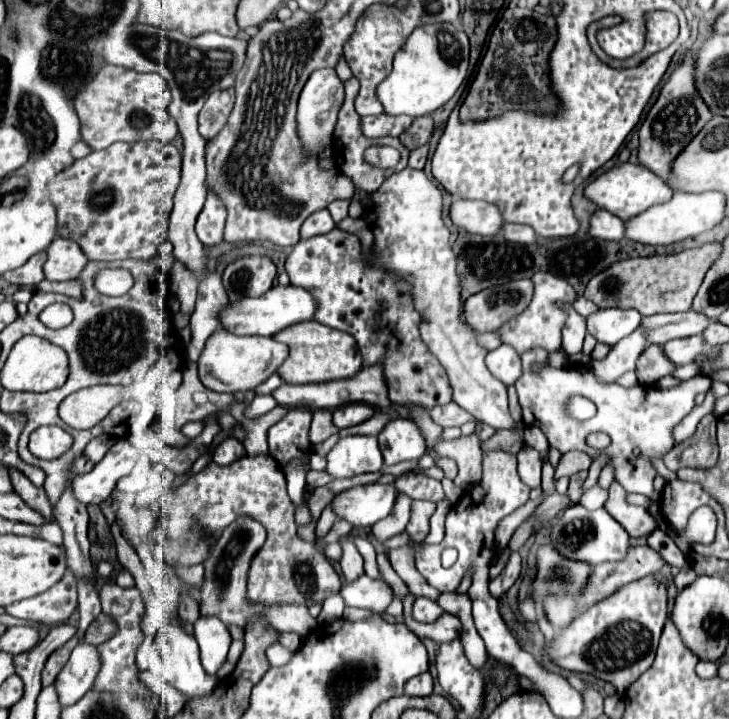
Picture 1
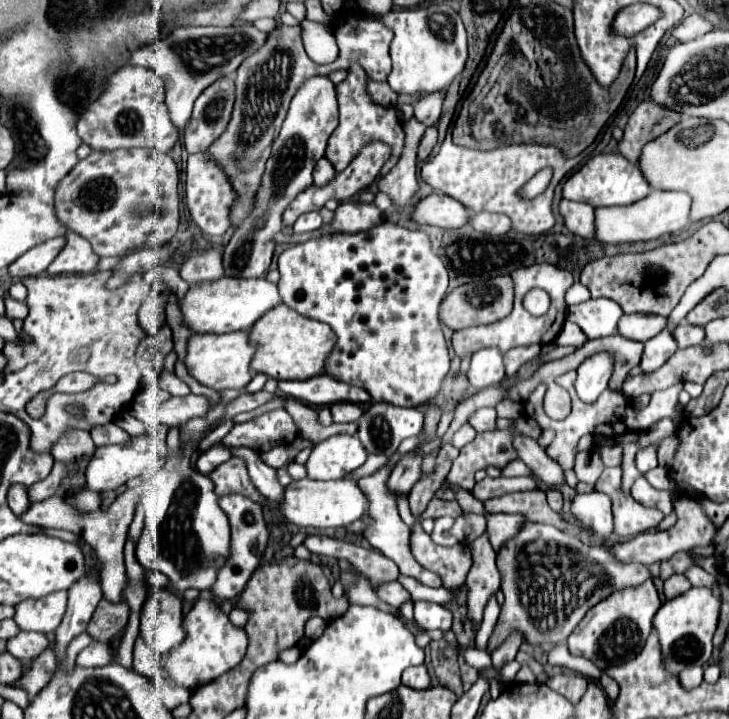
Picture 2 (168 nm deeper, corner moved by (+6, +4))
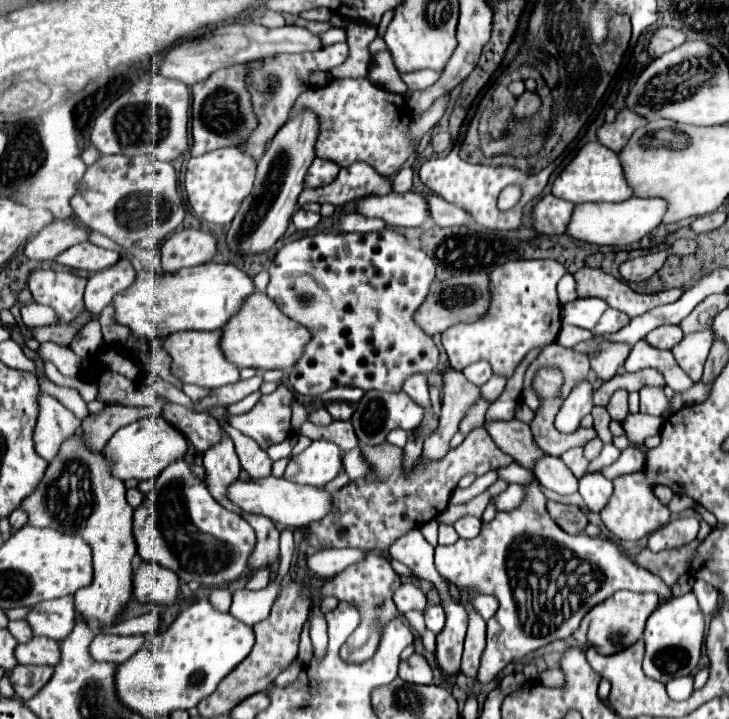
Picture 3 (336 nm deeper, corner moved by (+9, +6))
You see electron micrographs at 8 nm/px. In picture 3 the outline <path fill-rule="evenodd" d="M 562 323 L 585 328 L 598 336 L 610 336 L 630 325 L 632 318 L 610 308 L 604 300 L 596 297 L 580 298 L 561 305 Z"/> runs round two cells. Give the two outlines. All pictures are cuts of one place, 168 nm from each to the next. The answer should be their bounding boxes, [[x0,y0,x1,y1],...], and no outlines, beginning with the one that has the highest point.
[[561,297,608,334],[594,307,632,336]]

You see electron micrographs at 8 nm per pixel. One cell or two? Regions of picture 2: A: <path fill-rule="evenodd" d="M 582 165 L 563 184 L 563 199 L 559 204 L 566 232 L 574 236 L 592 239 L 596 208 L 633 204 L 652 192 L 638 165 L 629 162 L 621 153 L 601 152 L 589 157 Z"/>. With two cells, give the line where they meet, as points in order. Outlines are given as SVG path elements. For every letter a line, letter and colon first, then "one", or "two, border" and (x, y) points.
A: two, border (563, 199), (583, 201), (594, 209)

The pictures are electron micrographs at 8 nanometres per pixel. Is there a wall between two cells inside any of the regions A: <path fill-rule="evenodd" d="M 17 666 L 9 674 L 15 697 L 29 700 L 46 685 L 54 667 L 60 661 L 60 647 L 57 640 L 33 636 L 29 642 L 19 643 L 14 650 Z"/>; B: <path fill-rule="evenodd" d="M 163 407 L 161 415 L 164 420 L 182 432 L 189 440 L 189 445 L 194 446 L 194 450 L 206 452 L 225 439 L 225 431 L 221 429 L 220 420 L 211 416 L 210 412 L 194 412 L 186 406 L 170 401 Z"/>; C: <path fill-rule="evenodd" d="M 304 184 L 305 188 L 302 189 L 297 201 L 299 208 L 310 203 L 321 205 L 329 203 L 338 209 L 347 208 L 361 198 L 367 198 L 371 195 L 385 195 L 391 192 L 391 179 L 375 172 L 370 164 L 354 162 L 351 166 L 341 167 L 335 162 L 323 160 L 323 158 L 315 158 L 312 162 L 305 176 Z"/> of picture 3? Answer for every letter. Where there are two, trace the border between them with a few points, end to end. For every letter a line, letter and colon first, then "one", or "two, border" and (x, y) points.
A: two, border (18, 664), (49, 664), (53, 667)
B: one
C: two, border (341, 167), (330, 183), (317, 187), (305, 187)

